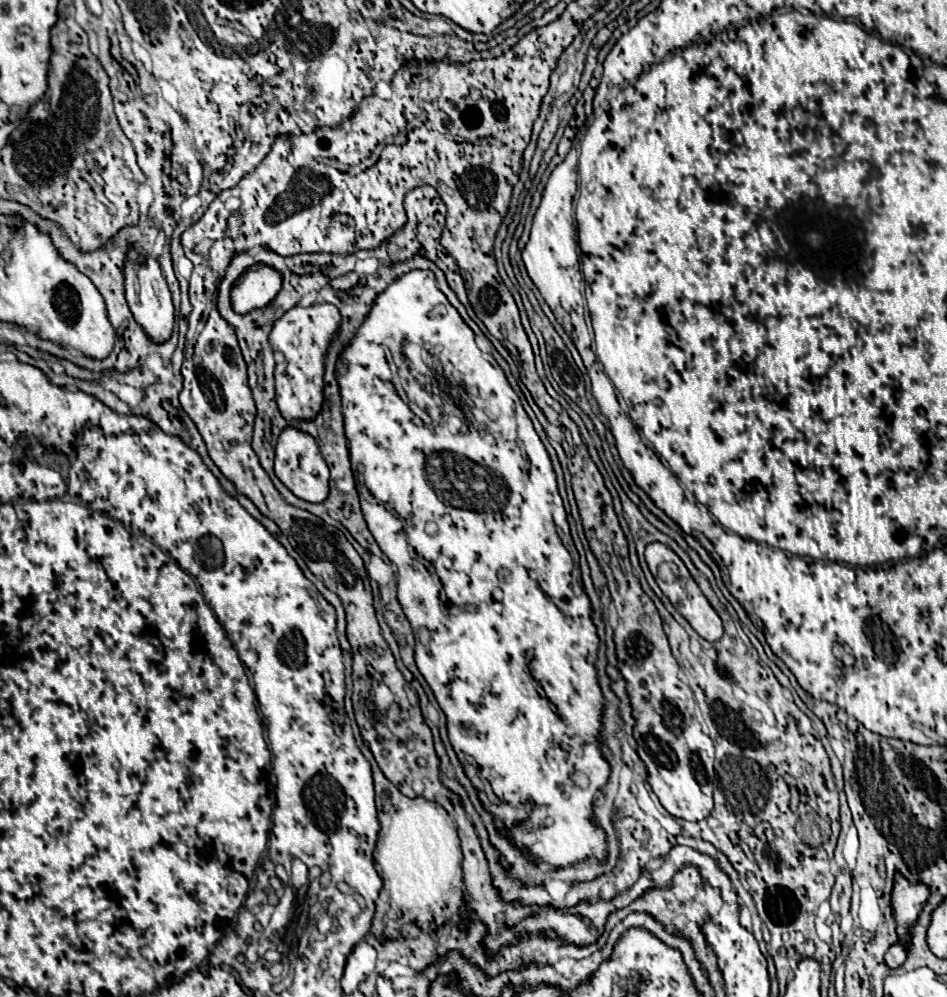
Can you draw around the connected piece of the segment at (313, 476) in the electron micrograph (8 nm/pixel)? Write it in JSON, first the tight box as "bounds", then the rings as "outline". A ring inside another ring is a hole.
{"bounds":[274,428,328,502],"outline":[[[286,428],[280,434],[280,440],[276,446],[274,472],[302,500],[324,502],[328,498],[328,466],[320,454],[320,450],[316,448],[316,440],[296,428]]]}

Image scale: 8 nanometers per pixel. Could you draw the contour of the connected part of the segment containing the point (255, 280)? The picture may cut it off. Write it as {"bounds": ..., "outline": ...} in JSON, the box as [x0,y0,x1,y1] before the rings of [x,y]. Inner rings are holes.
{"bounds":[232,264,280,314],"outline":[[[260,264],[250,268],[232,288],[232,308],[238,314],[246,314],[256,308],[268,306],[280,290],[280,274]]]}

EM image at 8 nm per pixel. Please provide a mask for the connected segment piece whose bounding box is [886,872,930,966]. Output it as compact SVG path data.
M902 872L894 874L894 884L890 890L890 904L894 910L896 918L896 932L898 932L898 942L892 944L886 952L886 962L900 962L898 966L904 964L908 956L908 946L910 946L910 930L920 916L924 904L930 898L930 888L924 882L910 882L904 878Z

